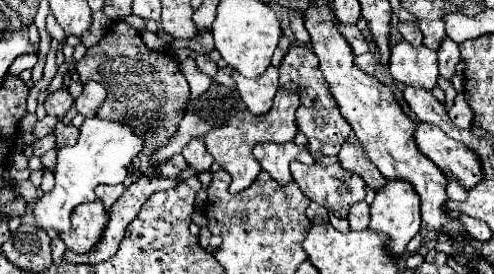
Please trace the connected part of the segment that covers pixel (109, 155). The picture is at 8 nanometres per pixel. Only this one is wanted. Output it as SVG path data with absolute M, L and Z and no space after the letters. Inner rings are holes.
M88 118L80 126L80 138L74 146L64 146L58 150L58 162L54 168L56 184L50 192L42 194L38 202L32 206L32 214L40 228L44 230L70 230L72 222L70 216L74 208L82 202L94 200L94 188L98 184L118 184L124 182L128 166L134 156L142 152L142 138L134 136L132 128L128 124L100 120L100 118Z

